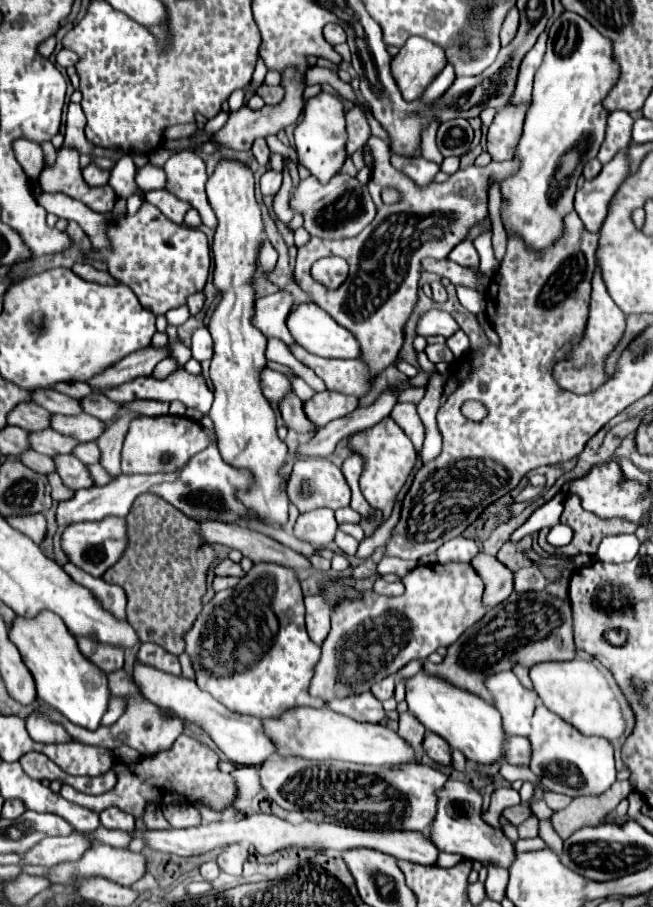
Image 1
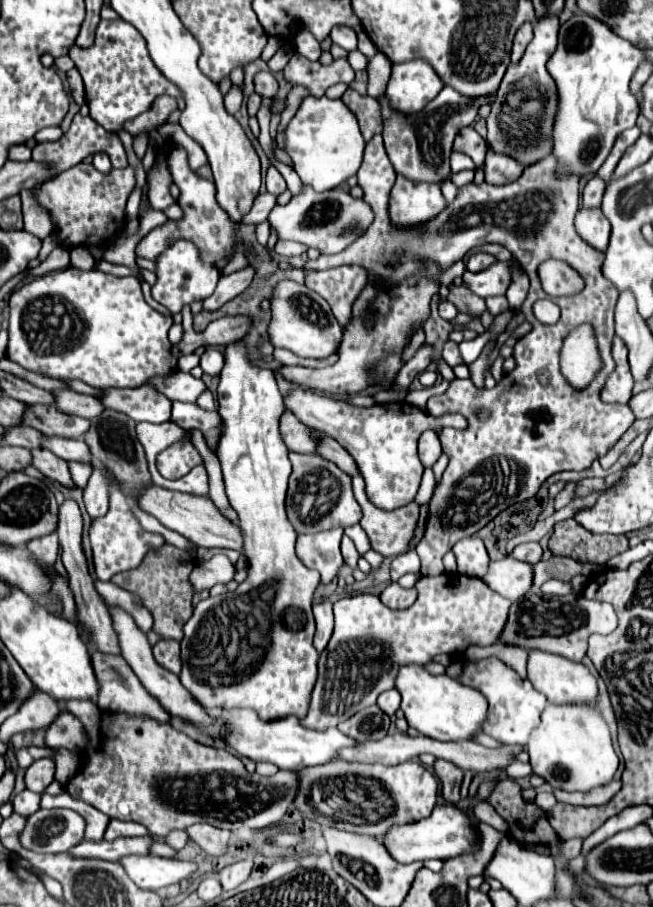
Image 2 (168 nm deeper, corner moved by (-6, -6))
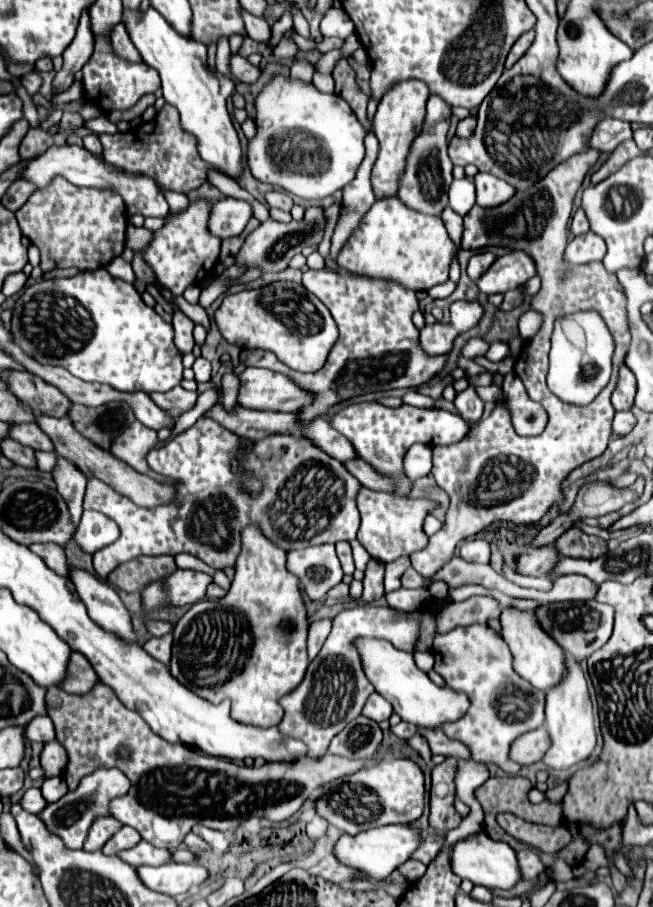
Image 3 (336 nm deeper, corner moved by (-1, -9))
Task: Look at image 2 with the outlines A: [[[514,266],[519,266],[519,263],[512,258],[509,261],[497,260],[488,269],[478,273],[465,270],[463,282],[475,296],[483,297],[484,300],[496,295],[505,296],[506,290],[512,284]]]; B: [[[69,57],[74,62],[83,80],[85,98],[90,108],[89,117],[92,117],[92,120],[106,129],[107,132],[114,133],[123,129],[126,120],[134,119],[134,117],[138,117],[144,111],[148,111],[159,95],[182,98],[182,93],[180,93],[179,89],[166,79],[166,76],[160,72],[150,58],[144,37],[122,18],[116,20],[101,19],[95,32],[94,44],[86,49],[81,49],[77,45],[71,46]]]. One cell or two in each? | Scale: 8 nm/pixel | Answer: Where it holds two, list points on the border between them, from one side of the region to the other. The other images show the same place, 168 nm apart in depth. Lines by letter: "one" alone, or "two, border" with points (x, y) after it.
A: one
B: one

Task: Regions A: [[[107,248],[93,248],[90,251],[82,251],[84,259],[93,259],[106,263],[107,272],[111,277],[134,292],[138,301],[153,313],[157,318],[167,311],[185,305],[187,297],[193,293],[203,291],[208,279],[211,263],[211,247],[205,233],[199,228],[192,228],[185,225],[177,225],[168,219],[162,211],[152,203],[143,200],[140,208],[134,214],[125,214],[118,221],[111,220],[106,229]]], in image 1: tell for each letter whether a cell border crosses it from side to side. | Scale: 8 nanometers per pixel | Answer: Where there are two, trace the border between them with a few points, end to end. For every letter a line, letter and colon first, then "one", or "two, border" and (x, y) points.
A: one

